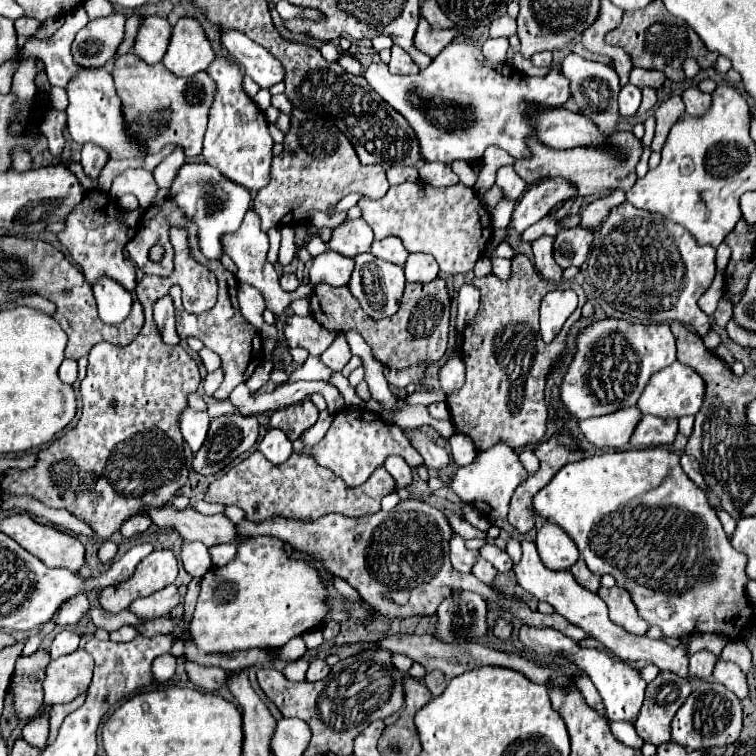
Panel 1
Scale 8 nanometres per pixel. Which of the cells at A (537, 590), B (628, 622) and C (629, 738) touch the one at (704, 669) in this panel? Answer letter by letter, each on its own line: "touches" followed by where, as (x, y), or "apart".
A: touches (689, 670)
B: apart
C: apart

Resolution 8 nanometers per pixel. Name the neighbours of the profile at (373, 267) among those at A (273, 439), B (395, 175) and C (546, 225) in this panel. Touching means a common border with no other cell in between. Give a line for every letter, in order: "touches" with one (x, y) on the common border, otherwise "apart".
A: apart
B: apart
C: apart

